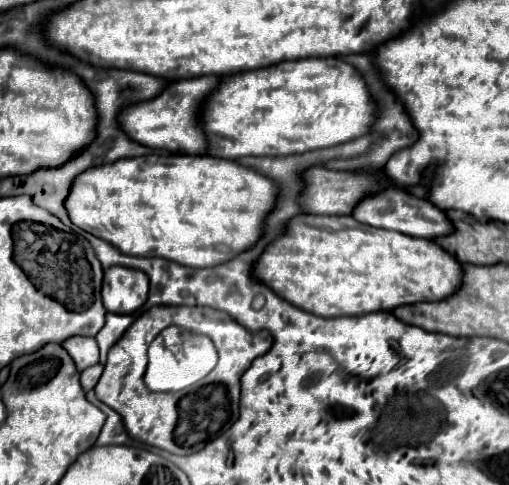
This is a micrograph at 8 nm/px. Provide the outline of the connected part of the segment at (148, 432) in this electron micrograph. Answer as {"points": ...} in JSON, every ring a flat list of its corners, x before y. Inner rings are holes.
{"points":[[156,306,138,316,120,337,120,341,112,345,108,363,94,387,94,393,102,403,106,403,122,417,122,423,132,439,170,451,174,455,190,455,200,451,212,439,226,433,236,423,242,377,240,373,244,373,250,363,256,357,264,355,270,347,272,335,268,331,250,333,224,311,216,311,210,307],[170,325,210,337,218,349,220,359,218,365,204,379,200,379,200,383,178,393,154,393,148,391,142,381,146,351,152,339]]}

